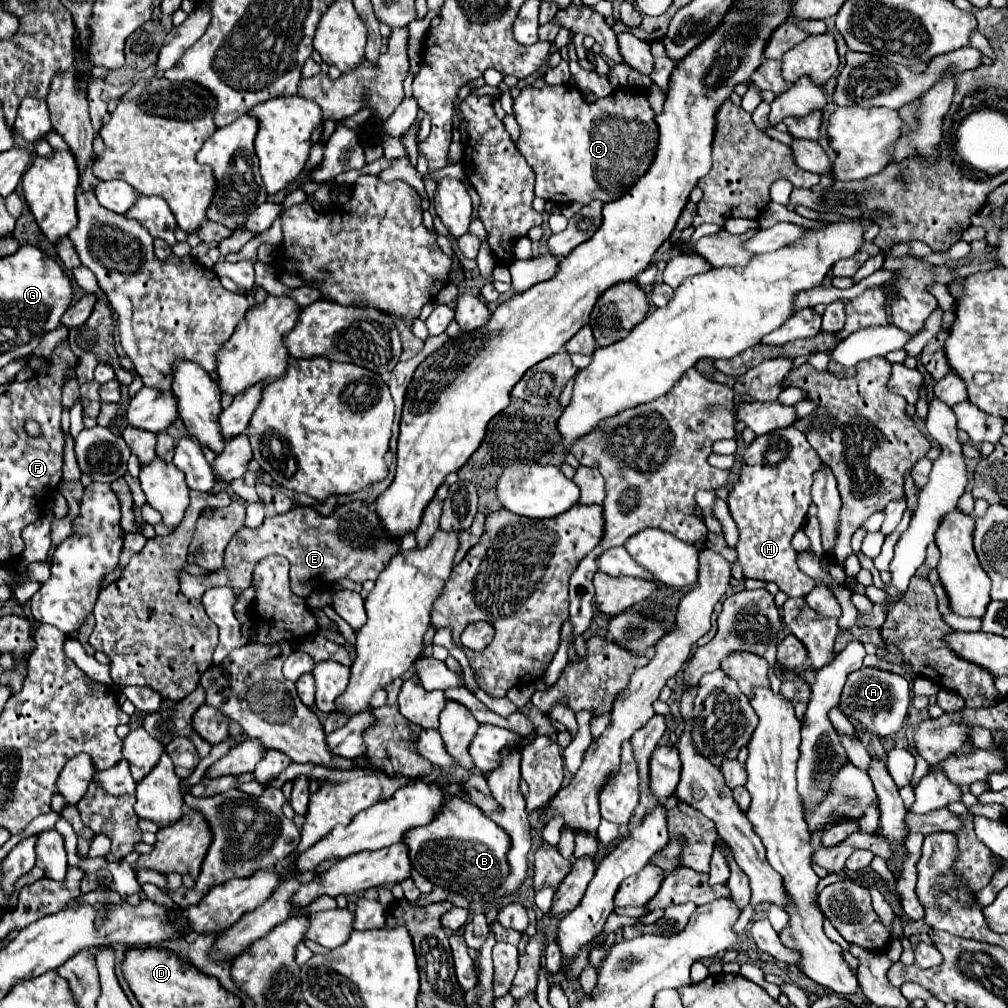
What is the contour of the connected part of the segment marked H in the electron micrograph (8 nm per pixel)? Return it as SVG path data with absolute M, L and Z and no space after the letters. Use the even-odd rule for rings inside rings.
M793 426L757 436L745 448L745 452L741 456L739 480L729 490L729 500L727 500L731 518L735 520L735 524L739 528L739 540L737 540L735 548L737 548L737 554L739 554L739 564L741 564L741 570L743 570L743 578L775 582L779 586L779 590L785 592L789 598L807 596L813 590L815 582L797 568L797 562L795 562L797 552L791 546L791 538L803 526L803 520L807 516L807 508L811 504L813 474L819 468L825 468L823 460L819 458L819 454L815 454L815 450L807 442L807 438ZM769 456L775 456L777 460L771 462Z

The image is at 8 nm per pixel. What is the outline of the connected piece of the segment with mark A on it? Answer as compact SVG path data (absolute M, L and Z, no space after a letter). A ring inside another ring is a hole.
M861 668L849 674L839 700L839 708L847 718L855 720L859 726L871 730L877 736L889 736L901 730L909 706L911 706L911 684L899 674L883 672L877 668Z

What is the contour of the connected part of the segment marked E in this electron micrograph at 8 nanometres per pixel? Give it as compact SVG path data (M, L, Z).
M351 502L345 506L335 508L335 512L329 518L319 516L311 506L297 506L285 514L275 514L265 518L265 522L251 530L241 528L235 538L229 542L225 556L223 556L223 568L213 570L205 576L191 576L185 570L179 574L181 592L189 598L201 598L205 590L213 586L229 586L229 588L249 588L251 586L251 574L253 566L271 554L281 554L291 564L291 586L295 588L295 594L301 598L307 598L315 588L331 586L335 580L349 578L357 584L363 584L365 580L375 580L383 566L399 552L399 542L387 538L383 532L383 526L371 506L365 506L361 502Z

